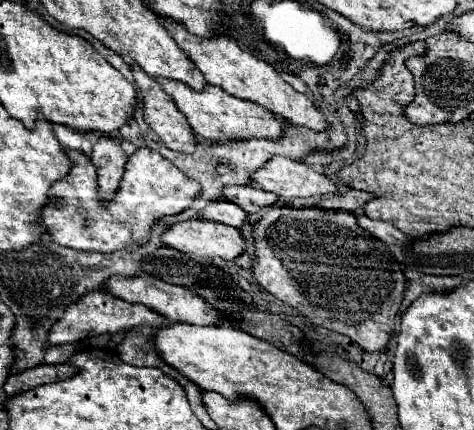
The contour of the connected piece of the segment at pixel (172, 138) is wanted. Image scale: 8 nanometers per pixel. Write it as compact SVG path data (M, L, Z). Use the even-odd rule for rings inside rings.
M132 65L134 79L140 87L142 103L144 103L144 119L152 127L152 131L160 137L160 141L180 153L194 153L196 137L186 117L178 111L174 99L140 67Z

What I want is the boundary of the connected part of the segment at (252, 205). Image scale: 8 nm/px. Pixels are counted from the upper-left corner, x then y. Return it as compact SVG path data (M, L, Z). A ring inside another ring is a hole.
M226 187L224 197L230 203L236 203L238 207L242 207L246 213L256 213L258 209L274 205L280 201L278 195L256 189L256 187Z

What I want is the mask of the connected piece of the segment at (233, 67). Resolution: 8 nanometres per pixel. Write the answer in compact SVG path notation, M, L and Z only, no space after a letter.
M162 19L164 27L172 33L172 37L176 39L176 43L186 51L186 55L196 63L196 67L204 73L206 81L210 85L222 87L226 93L238 97L238 99L246 99L252 103L262 105L264 109L268 109L270 113L280 115L282 119L286 119L292 125L300 125L300 127L308 127L312 131L326 131L330 127L330 123L326 121L326 117L314 107L314 103L310 101L308 95L302 95L298 91L294 91L282 77L278 71L274 71L272 65L268 65L266 61L254 57L248 51L242 51L236 41L224 37L224 35L216 35L216 37L198 37L192 35L184 29L182 23L170 21L170 19Z

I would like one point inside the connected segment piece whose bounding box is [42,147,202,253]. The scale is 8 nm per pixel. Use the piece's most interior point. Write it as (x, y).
(152, 188)

